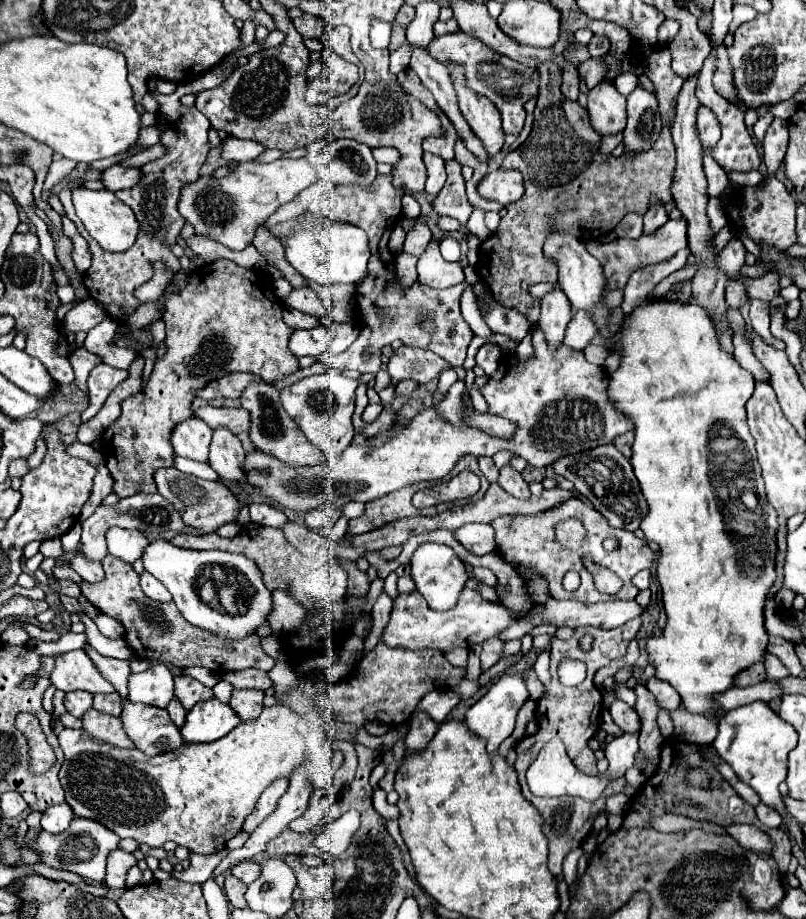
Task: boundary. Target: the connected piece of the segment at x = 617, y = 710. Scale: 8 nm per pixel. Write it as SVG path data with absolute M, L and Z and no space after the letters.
M613 700L609 706L609 712L613 716L613 720L625 730L631 732L633 728L639 728L639 716L635 712L635 708L631 708L629 704L625 704L623 700Z

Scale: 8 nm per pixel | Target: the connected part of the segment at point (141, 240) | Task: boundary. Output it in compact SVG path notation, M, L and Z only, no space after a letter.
M213 68L205 74L201 74L199 78L177 84L177 90L173 94L163 96L163 94L155 92L155 96L159 100L159 122L157 124L163 132L161 144L167 148L167 152L163 158L149 162L141 168L145 172L145 176L149 178L149 180L143 180L143 196L137 196L139 188L117 192L119 200L125 202L127 206L131 206L131 210L135 212L135 216L139 220L141 232L137 236L137 242L129 250L119 252L119 254L111 254L111 252L103 250L87 232L81 230L79 220L75 224L79 234L87 240L89 252L91 252L91 268L83 274L83 284L85 284L87 292L91 294L91 298L101 302L105 306L105 310L109 312L109 316L115 320L127 320L129 314L135 312L139 302L133 298L133 290L137 286L145 284L147 280L151 280L155 262L165 262L165 264L169 264L169 270L179 272L179 260L169 250L169 244L173 244L175 236L181 234L181 228L185 222L185 218L177 210L177 202L179 202L181 190L199 178L199 170L201 170L201 166L207 158L207 152L209 152L207 132L211 128L209 120L195 106L183 106L179 98L183 94L197 94L205 88L215 88L225 78L227 76L223 76L217 68Z

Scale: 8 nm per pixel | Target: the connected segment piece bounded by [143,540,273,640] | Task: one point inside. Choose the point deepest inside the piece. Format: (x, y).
(184, 572)

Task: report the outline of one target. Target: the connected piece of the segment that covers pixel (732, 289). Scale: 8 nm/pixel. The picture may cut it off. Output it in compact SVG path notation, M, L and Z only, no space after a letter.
M737 280L727 282L725 296L727 296L727 304L729 304L729 308L741 308L741 306L749 300L745 284L743 284L743 282L737 282Z

